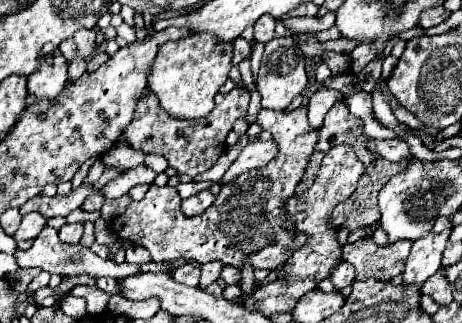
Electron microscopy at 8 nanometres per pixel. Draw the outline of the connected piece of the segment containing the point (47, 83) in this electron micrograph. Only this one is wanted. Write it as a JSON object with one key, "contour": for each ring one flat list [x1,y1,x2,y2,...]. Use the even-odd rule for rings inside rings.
{"contour":[[49,44,49,46,45,46,45,54,55,54,53,62,41,64,27,78,27,90,37,100,57,98,57,94,65,88,65,82,67,82,67,64,65,64,65,58,59,54,59,50,53,50]]}

